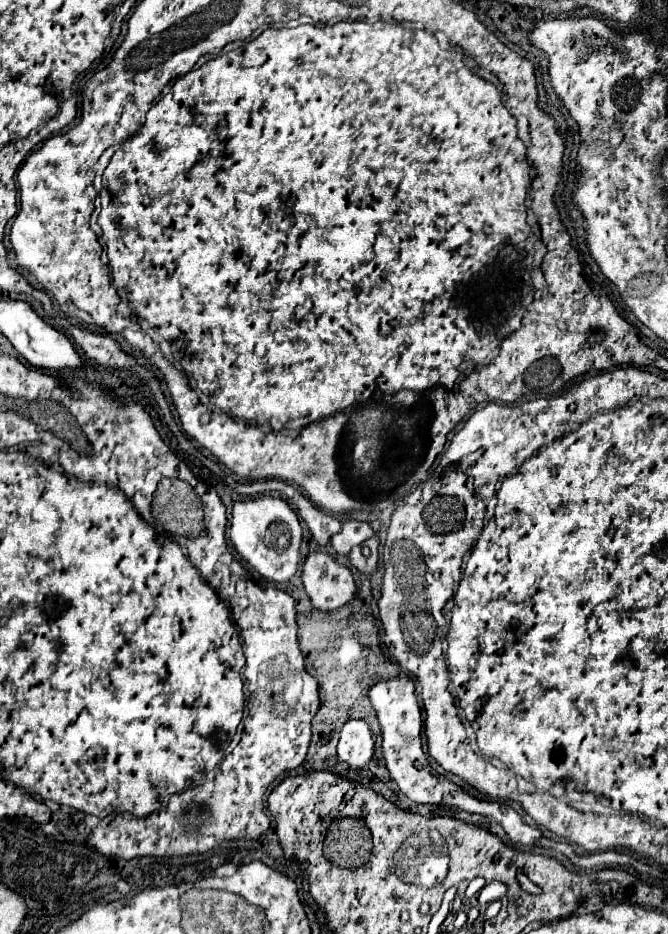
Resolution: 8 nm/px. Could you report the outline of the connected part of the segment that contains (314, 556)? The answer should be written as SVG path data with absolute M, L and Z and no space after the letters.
M321 550L305 556L301 580L313 606L323 612L339 610L353 600L357 590L351 570Z

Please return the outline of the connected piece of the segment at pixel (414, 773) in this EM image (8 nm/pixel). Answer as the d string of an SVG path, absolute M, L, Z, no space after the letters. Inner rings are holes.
M399 674L395 678L389 678L389 680L381 680L377 684L373 684L369 688L369 700L371 700L371 706L377 714L377 720L381 724L381 736L383 736L383 744L381 744L381 750L383 750L383 760L385 760L385 766L391 774L391 778L399 784L399 790L415 800L415 802L421 802L421 804L443 804L443 806L455 806L455 808L461 808L465 812L471 812L471 814L483 814L483 816L493 816L501 826L503 830L507 832L507 836L511 838L511 842L519 842L519 844L525 844L525 846L545 846L545 848L555 848L557 852L561 852L565 858L569 858L575 866L583 868L583 870L591 870L591 868L597 868L597 866L605 866L605 868L625 868L625 866L633 866L635 868L635 860L631 860L631 864L627 864L627 856L623 854L617 854L613 850L609 852L601 852L601 854L587 854L587 856L575 856L571 846L569 844L557 844L553 840L547 840L537 828L533 826L527 826L521 816L509 808L507 804L499 804L499 802L485 802L485 800L477 800L473 796L469 796L465 790L461 790L457 784L445 780L443 776L433 776L431 772L431 766L427 762L427 756L421 748L421 706L417 702L417 696L415 696L415 684L413 680L407 676L407 674Z

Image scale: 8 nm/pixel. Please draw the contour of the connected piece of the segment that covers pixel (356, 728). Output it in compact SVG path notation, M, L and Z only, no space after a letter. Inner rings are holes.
M349 720L341 728L337 754L339 754L339 760L351 766L363 768L373 758L373 746L375 746L375 740L371 736L369 726L363 720Z

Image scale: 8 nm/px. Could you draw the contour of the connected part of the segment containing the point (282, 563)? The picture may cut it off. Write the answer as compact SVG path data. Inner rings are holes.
M259 496L253 500L233 502L231 512L231 542L235 550L269 582L287 582L299 568L301 554L301 536L303 528L297 514L289 508L287 502L273 496Z

